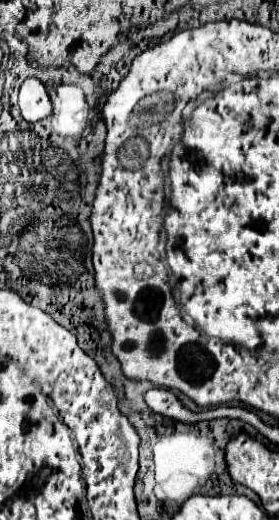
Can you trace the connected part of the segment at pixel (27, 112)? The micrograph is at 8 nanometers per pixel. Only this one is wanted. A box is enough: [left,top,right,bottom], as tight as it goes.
[18,78,52,124]

